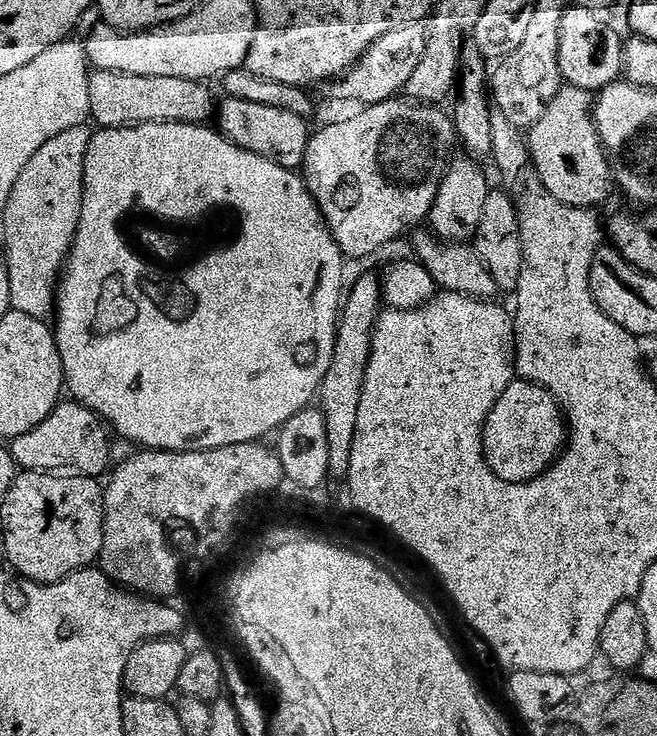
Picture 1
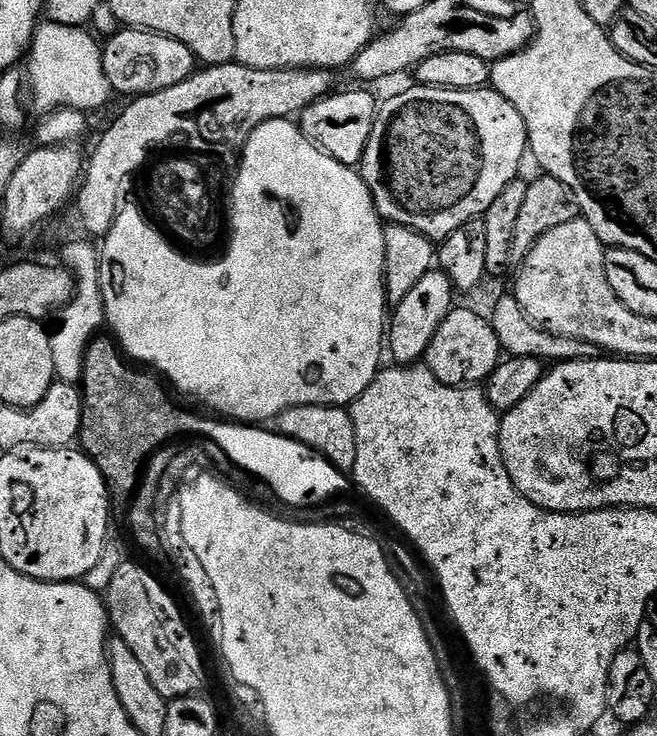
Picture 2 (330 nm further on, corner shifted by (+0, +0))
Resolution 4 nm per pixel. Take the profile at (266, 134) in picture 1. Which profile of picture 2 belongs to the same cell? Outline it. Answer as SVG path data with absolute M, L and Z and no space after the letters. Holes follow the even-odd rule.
M336 90L299 113L298 123L305 138L317 144L326 154L330 154L330 158L342 162L342 166L347 168L356 168L364 156L366 142L370 142L377 111L378 100L370 93Z

